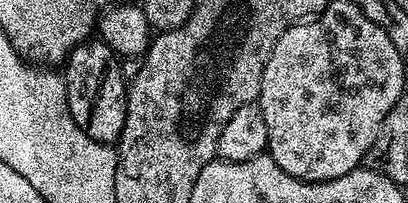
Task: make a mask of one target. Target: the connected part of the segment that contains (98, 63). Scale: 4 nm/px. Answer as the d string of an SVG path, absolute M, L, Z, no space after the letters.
M89 37L79 43L62 64L70 117L74 117L78 129L82 129L86 137L109 145L119 144L128 108L126 75L124 79L120 63L122 64L121 56L112 51L103 39Z

